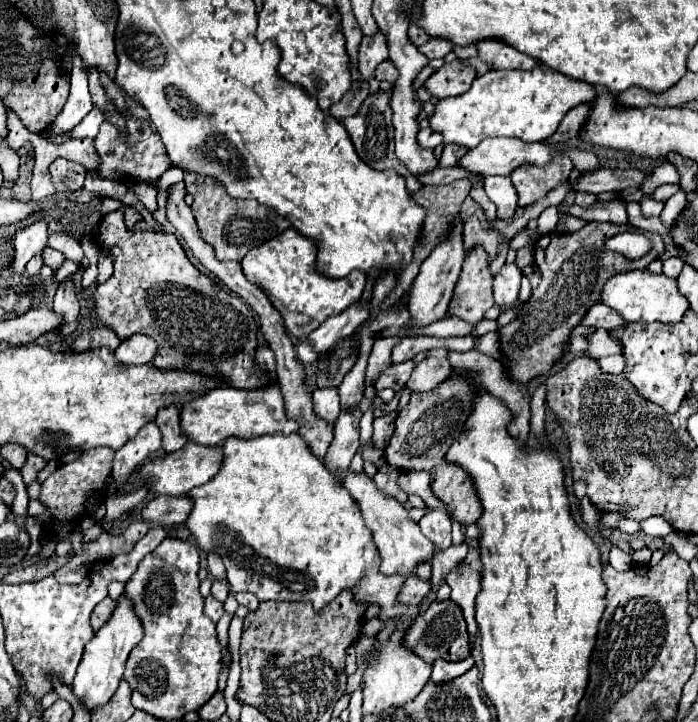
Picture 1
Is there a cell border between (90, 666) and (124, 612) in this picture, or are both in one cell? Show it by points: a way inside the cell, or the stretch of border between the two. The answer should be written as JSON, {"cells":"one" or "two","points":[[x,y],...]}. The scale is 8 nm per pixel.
{"cells":"one","points":[[97,654]]}

